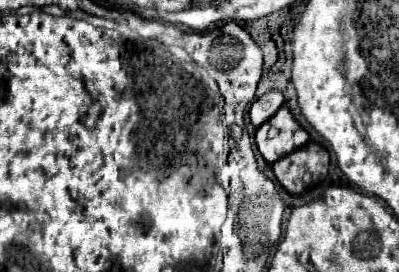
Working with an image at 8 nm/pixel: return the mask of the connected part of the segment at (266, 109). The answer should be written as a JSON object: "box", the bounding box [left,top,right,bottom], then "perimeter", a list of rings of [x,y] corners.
{"box":[249,91,283,127],"perimeter":[[[269,91],[261,99],[257,99],[249,111],[253,127],[261,127],[267,119],[271,119],[271,115],[275,115],[275,111],[279,111],[281,105],[283,105],[283,95],[279,91]]]}

